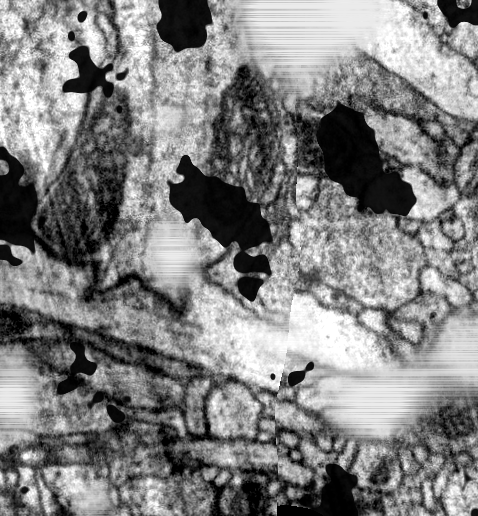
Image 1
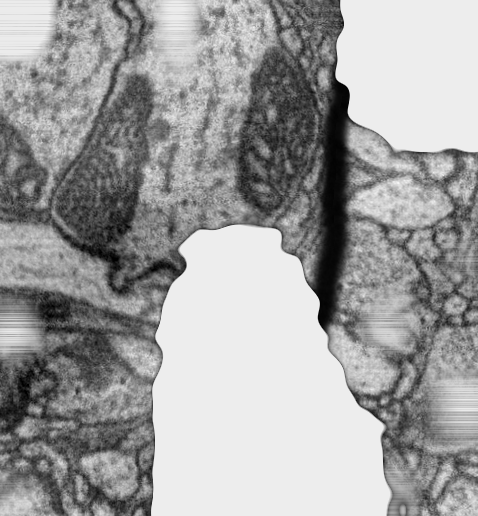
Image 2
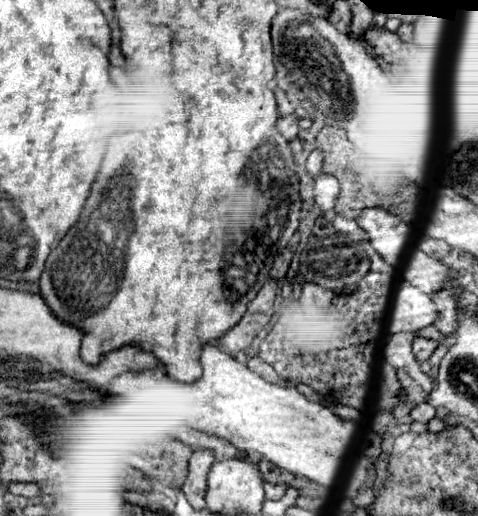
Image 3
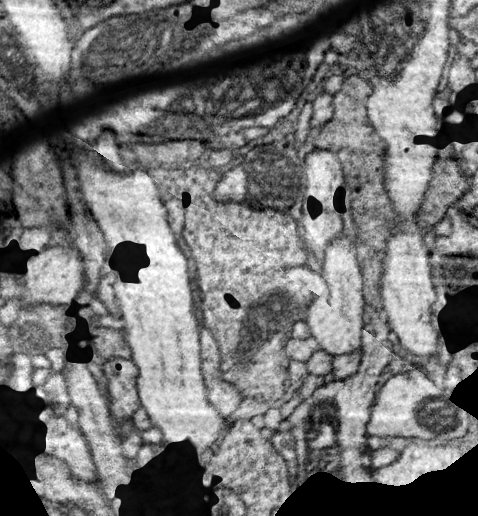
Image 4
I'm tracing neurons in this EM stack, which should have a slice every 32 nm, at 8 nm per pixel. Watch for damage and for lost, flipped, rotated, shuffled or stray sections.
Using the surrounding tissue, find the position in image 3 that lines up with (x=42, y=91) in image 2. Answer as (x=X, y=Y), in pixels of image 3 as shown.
(x=35, y=155)

